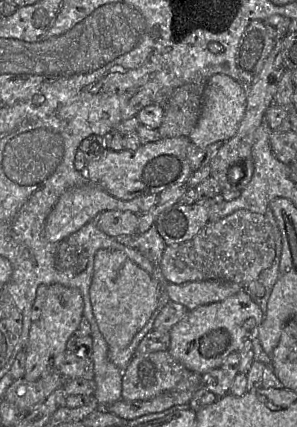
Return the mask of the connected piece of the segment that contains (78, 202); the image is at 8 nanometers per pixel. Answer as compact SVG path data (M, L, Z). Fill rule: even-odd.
M86 182L81 185L67 189L58 199L53 209L49 213L45 226L44 236L50 242L59 243L66 239L70 234L79 230L89 221L94 220L101 212L107 210L131 211L136 214L141 213L142 198L131 200L121 200L106 192L101 187Z

